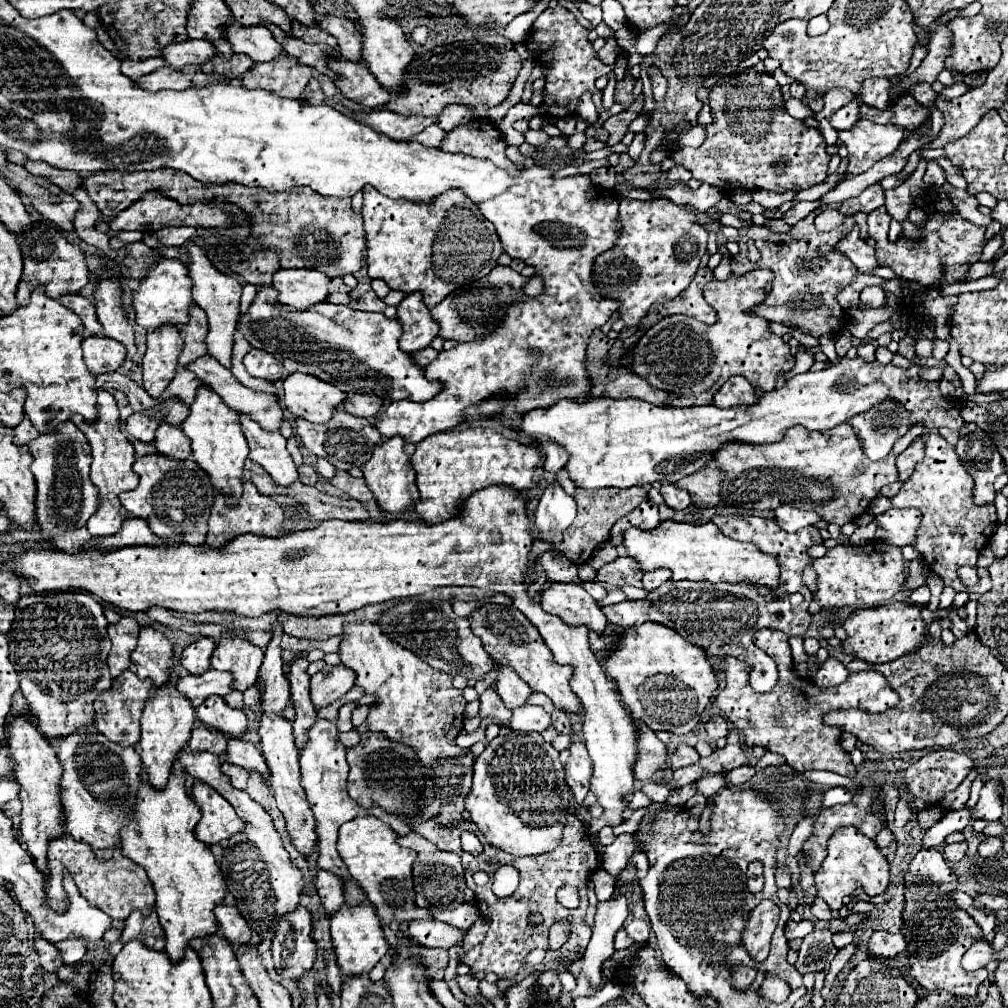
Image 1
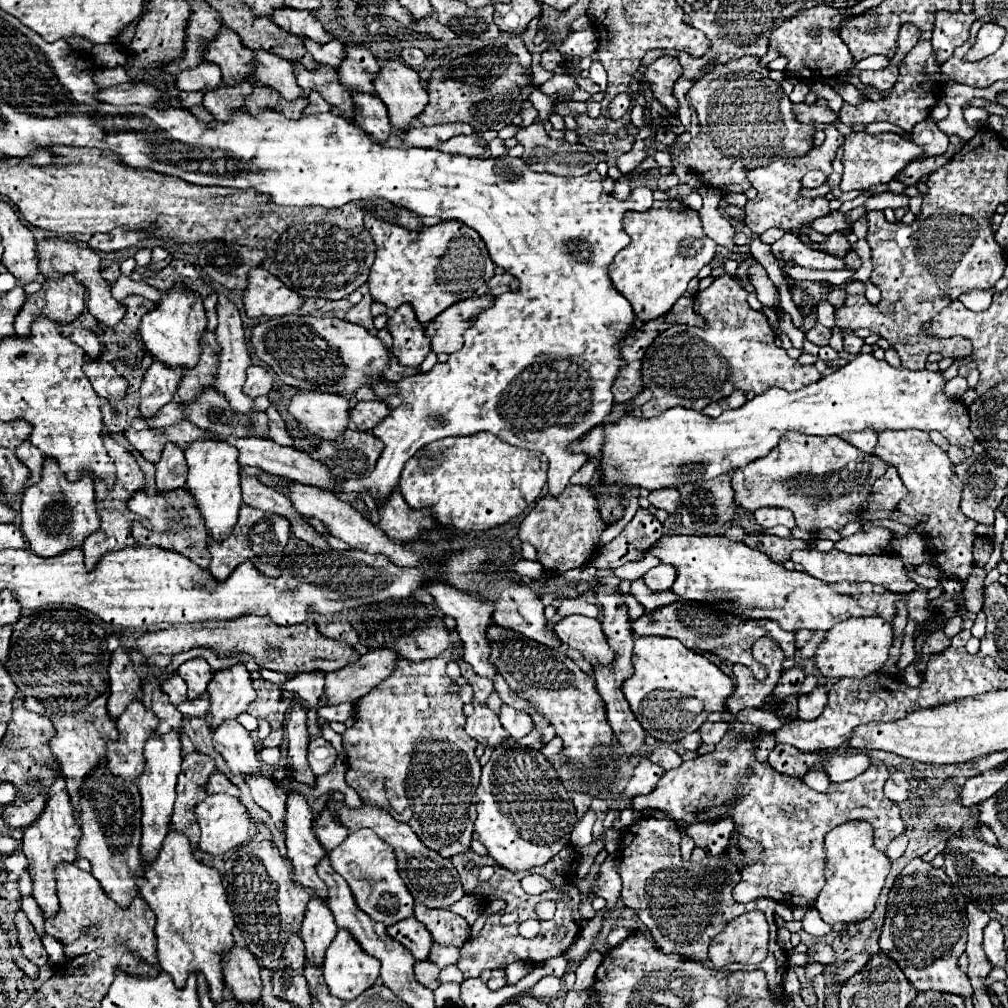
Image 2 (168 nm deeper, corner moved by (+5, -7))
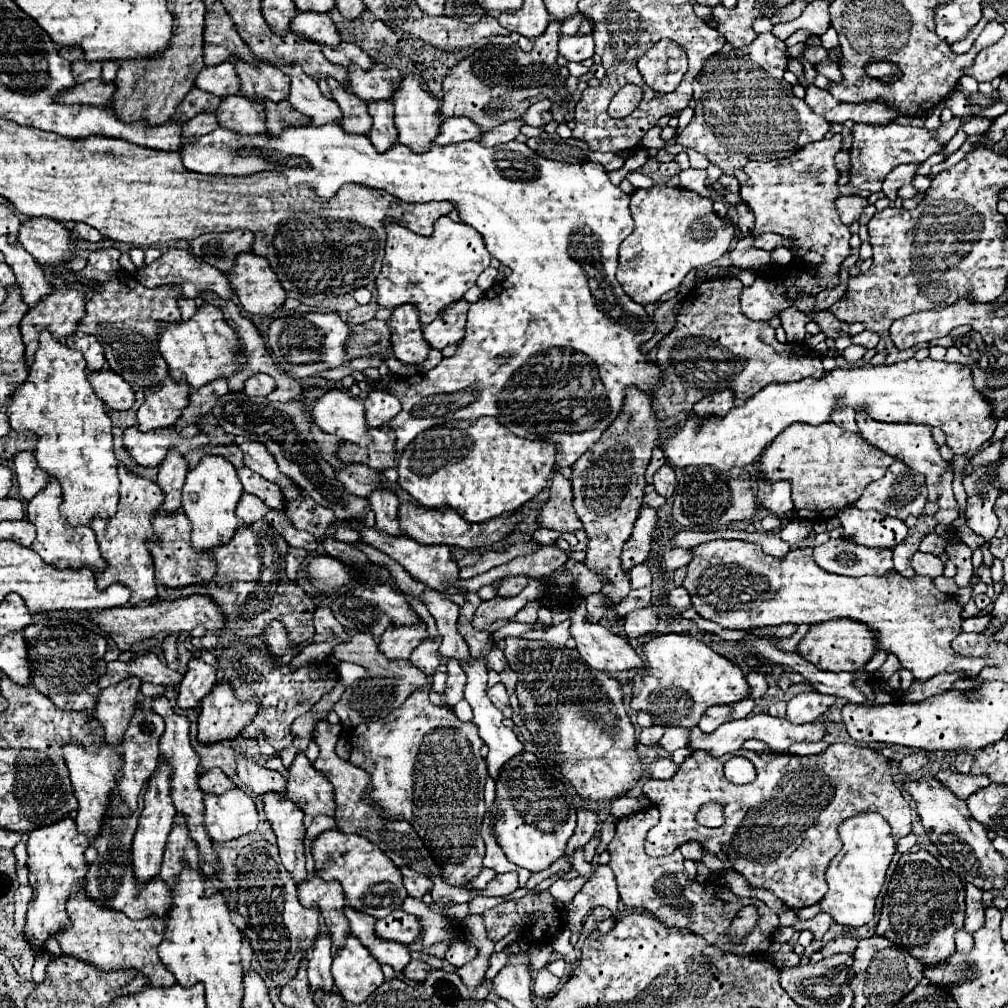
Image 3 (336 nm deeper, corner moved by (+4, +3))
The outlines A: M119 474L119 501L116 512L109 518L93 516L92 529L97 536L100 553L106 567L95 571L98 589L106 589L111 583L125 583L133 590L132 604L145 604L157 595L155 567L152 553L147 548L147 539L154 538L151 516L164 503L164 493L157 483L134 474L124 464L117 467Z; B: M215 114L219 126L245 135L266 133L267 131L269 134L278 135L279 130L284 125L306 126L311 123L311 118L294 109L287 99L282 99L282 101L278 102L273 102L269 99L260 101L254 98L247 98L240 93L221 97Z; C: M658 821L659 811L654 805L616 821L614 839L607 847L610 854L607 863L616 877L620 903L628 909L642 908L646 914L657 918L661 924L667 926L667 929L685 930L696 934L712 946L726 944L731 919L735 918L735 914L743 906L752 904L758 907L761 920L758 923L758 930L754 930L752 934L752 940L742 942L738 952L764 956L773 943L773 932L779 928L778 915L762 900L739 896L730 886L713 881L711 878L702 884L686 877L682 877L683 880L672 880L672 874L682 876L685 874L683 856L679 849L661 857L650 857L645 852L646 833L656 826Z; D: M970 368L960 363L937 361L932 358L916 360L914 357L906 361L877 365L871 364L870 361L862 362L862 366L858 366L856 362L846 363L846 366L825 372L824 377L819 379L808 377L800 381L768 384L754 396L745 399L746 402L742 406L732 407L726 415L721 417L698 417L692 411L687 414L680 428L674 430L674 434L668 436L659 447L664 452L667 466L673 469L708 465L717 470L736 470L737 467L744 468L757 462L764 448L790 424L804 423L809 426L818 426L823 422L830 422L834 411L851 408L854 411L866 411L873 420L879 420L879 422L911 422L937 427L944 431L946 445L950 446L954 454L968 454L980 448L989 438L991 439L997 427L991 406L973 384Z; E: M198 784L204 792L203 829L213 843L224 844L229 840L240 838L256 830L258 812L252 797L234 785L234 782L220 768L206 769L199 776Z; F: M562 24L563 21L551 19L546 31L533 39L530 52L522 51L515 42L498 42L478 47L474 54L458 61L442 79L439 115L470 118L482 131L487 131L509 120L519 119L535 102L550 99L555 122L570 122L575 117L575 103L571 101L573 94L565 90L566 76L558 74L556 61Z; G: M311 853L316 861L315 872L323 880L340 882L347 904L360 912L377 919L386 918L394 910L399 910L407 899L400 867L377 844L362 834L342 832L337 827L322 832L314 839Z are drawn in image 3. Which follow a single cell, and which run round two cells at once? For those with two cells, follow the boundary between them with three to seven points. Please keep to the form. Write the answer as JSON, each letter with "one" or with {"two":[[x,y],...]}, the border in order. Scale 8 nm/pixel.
{"A":"one","B":{"two":[[263,101],[263,120],[267,130]]},"C":"one","D":"one","E":{"two":[[236,788],[229,789],[221,794],[204,794]]},"F":"one","G":"one"}

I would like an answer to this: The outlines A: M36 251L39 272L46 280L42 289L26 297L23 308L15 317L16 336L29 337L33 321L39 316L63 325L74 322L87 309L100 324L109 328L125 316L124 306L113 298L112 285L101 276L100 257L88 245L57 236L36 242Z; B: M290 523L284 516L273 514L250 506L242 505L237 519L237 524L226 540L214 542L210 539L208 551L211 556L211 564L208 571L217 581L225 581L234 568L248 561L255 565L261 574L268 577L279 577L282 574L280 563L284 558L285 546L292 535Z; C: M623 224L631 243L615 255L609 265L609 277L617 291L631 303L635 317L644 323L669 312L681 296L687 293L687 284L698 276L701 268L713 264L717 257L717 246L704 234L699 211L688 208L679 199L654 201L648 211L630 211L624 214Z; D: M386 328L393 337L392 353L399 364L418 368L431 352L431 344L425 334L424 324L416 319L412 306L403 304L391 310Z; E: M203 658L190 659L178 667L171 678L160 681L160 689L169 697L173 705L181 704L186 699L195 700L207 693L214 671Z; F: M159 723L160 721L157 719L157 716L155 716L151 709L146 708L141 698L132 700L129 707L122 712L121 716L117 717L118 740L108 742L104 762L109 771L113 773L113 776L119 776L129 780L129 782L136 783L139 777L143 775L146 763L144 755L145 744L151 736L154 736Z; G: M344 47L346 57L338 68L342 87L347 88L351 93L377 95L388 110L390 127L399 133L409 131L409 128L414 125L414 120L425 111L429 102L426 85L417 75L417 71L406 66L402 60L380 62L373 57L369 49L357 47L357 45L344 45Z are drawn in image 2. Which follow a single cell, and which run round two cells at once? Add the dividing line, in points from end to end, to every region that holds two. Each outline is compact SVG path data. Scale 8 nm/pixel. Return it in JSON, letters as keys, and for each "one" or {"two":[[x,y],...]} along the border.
{"A":{"two":[[46,279],[71,274],[85,288],[86,308]]},"B":"one","C":"one","D":"one","E":{"two":[[176,673],[185,683],[185,696],[187,698]]},"F":"one","G":{"two":[[382,62],[372,82],[376,94]]}}

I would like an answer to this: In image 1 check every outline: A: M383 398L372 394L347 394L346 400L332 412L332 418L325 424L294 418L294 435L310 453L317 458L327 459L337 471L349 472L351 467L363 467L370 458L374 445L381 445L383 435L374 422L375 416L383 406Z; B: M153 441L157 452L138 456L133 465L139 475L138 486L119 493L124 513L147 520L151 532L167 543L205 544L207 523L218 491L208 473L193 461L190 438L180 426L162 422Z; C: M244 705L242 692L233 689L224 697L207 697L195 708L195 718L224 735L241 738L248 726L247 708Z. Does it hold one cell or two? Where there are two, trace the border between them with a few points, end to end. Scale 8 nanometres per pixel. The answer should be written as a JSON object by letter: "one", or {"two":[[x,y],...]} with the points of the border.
{"A":{"two":[[339,407],[352,415],[373,419]]},"B":{"two":[[157,452],[159,451],[178,459],[191,458]]},"C":{"two":[[223,697],[223,700],[229,706],[245,710]]}}

